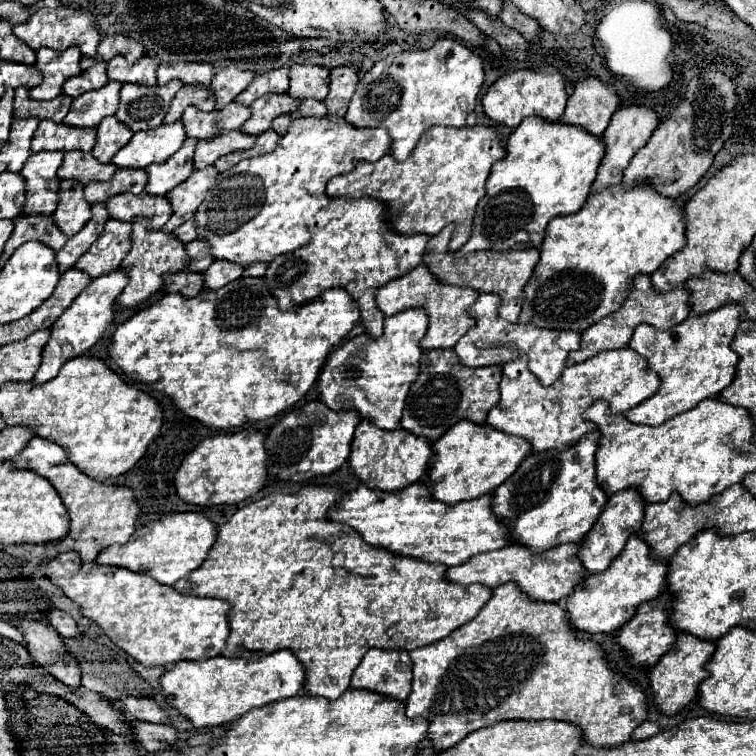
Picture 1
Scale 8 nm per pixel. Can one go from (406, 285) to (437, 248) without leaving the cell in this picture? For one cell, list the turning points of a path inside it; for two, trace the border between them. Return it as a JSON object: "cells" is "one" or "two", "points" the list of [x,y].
{"cells":"two","points":[[421,263],[424,264],[430,270],[430,273],[441,284],[472,288],[473,290],[476,290],[478,292],[478,295]]}

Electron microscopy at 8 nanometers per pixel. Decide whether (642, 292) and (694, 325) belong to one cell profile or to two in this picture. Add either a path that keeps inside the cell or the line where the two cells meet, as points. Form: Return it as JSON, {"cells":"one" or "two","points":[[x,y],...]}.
{"cells":"two","points":[[628,347],[630,337],[639,324],[648,324],[658,328],[660,331],[665,331],[677,324],[681,324],[691,314]]}

